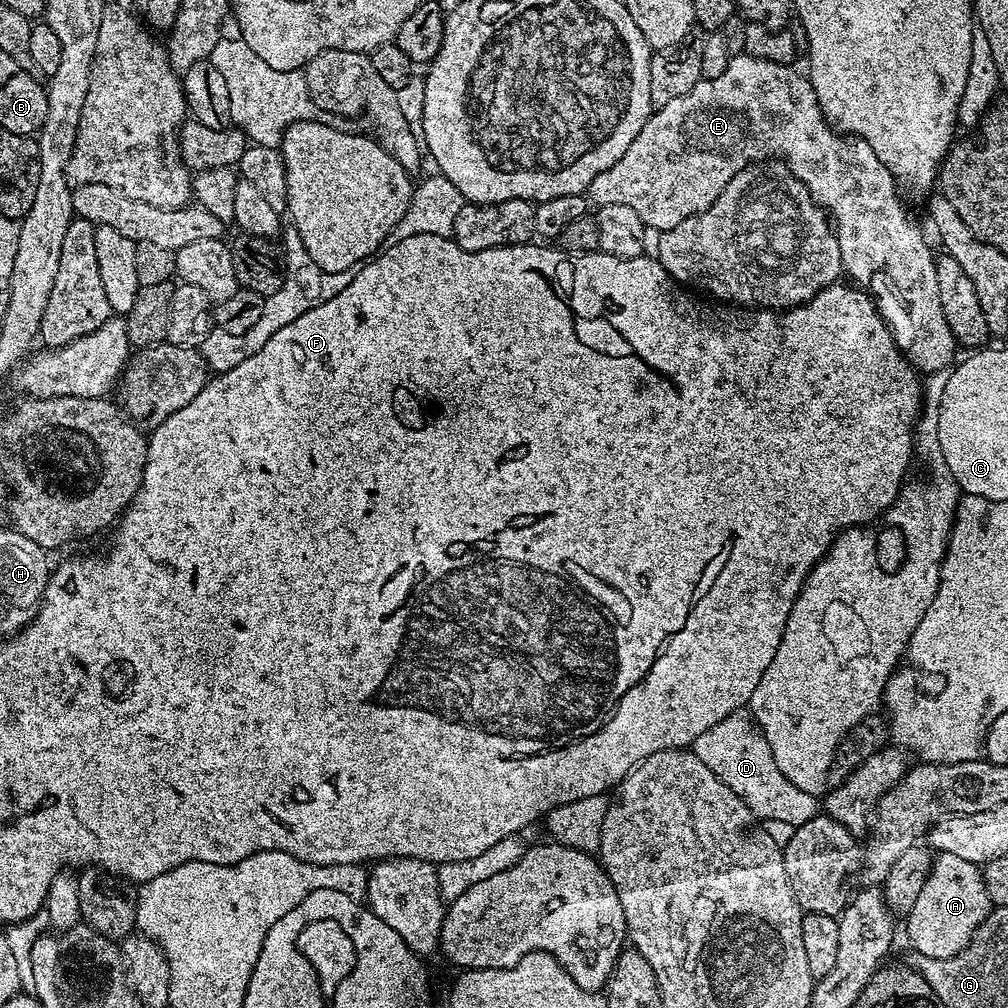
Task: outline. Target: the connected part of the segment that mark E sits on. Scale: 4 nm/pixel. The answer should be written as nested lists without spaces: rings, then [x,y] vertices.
[[[747,54],[733,56],[726,66],[726,70],[724,70],[718,78],[710,78],[709,80],[701,79],[694,86],[694,90],[690,90],[690,94],[682,94],[670,102],[659,105],[659,107],[653,111],[652,115],[648,117],[646,126],[642,126],[638,138],[634,138],[634,142],[630,142],[630,150],[626,150],[626,154],[622,154],[622,158],[618,158],[618,162],[614,162],[614,166],[610,166],[610,170],[602,170],[602,174],[598,174],[598,178],[594,178],[594,182],[590,182],[587,195],[590,197],[591,203],[599,206],[602,204],[622,202],[622,206],[631,206],[632,209],[638,213],[638,218],[642,218],[642,222],[647,227],[655,228],[657,232],[662,233],[666,230],[670,230],[674,226],[678,226],[678,222],[682,222],[686,218],[697,216],[700,212],[705,212],[718,198],[718,194],[722,194],[722,190],[726,190],[726,182],[730,182],[730,178],[734,178],[734,174],[743,172],[749,167],[748,152],[764,152],[767,148],[772,152],[781,152],[781,154],[784,155],[785,162],[788,163],[789,170],[808,187],[809,194],[817,200],[815,203],[819,205],[825,213],[828,211],[829,214],[832,215],[830,227],[832,231],[836,233],[838,254],[842,258],[844,272],[848,274],[852,271],[872,272],[877,268],[877,270],[884,275],[885,282],[896,291],[897,298],[904,303],[904,308],[908,311],[908,324],[912,327],[912,345],[906,348],[906,355],[908,359],[912,361],[913,368],[920,374],[943,372],[951,369],[954,361],[957,359],[956,352],[958,353],[958,345],[954,334],[950,330],[950,326],[946,322],[946,314],[942,314],[942,302],[938,295],[936,256],[934,252],[928,249],[928,244],[924,241],[923,230],[912,221],[911,214],[904,209],[904,204],[900,201],[900,195],[902,195],[901,189],[898,187],[896,180],[892,177],[892,172],[878,158],[878,154],[874,154],[874,150],[870,150],[870,146],[866,141],[833,128],[832,125],[825,120],[822,110],[820,109],[818,98],[812,89],[812,83],[808,80],[807,75],[805,75],[803,71],[795,72],[792,67],[793,65],[791,63],[779,64],[778,62],[766,62],[764,58],[754,58]]]

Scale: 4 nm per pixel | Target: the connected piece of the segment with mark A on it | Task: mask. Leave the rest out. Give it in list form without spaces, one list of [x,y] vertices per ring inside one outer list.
[[[936,852],[930,874],[914,902],[914,910],[906,917],[908,940],[917,956],[945,960],[957,956],[972,941],[977,926],[992,911],[992,899],[986,894],[981,865],[966,862],[955,854]]]

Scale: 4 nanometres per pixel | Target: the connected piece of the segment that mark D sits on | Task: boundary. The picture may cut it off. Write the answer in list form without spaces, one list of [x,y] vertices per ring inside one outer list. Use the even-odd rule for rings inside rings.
[[[747,706],[726,714],[722,722],[714,722],[714,726],[706,730],[706,734],[698,734],[698,738],[690,745],[690,751],[702,758],[703,765],[712,770],[727,788],[734,790],[734,794],[738,794],[738,798],[761,822],[773,820],[776,824],[788,824],[787,827],[793,829],[810,822],[810,818],[821,811],[822,804],[817,797],[806,794],[806,790],[798,790],[798,786],[794,786],[794,782],[790,782],[790,778],[786,778],[786,774],[778,770],[778,762],[774,762],[774,754],[770,754],[770,742],[766,742],[758,722],[752,716],[752,709]]]

